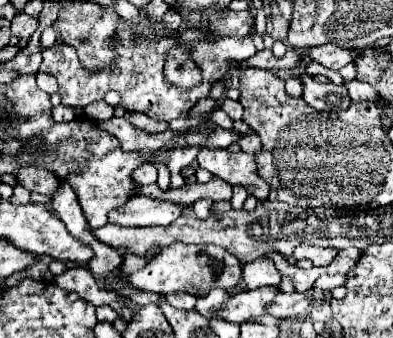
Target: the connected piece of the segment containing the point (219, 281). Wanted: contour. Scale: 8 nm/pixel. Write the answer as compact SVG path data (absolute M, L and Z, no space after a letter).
M176 242L164 248L158 256L154 256L142 270L130 274L130 282L144 292L158 292L158 294L186 292L198 298L205 296L214 288L232 290L240 282L240 276L242 276L240 260L230 252L226 252L224 248L218 248L214 244Z

